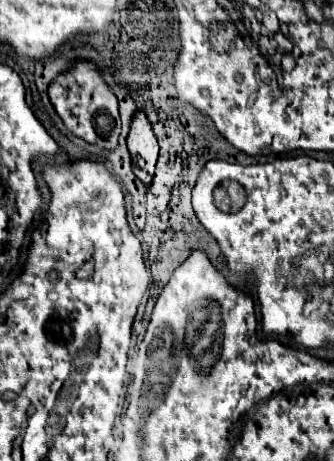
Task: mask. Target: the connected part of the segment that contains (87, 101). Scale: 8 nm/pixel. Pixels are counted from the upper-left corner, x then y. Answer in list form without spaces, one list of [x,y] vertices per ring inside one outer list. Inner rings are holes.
[[[76,62],[68,72],[60,74],[50,84],[50,102],[64,122],[66,130],[74,136],[82,138],[84,142],[98,146],[106,152],[116,150],[118,136],[120,136],[120,116],[118,116],[118,100],[112,90],[104,84],[102,76],[98,74],[96,66],[90,62]]]

